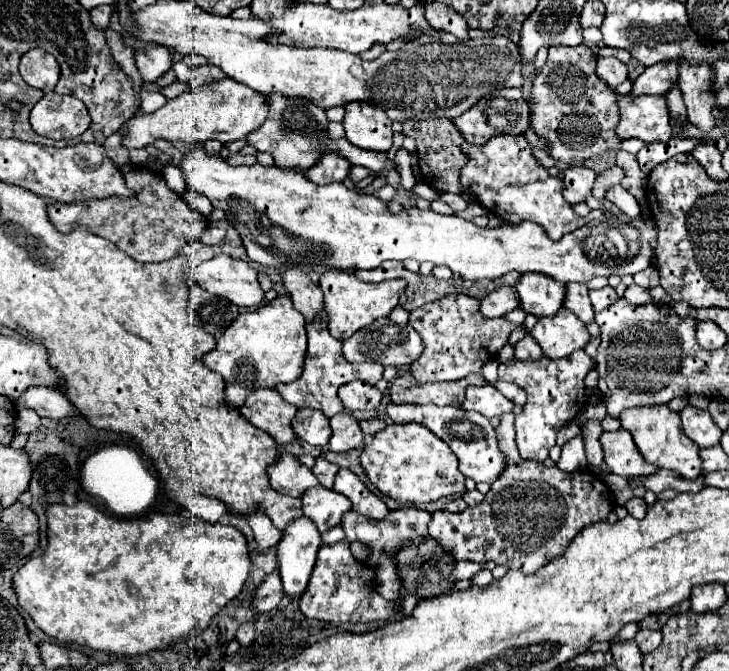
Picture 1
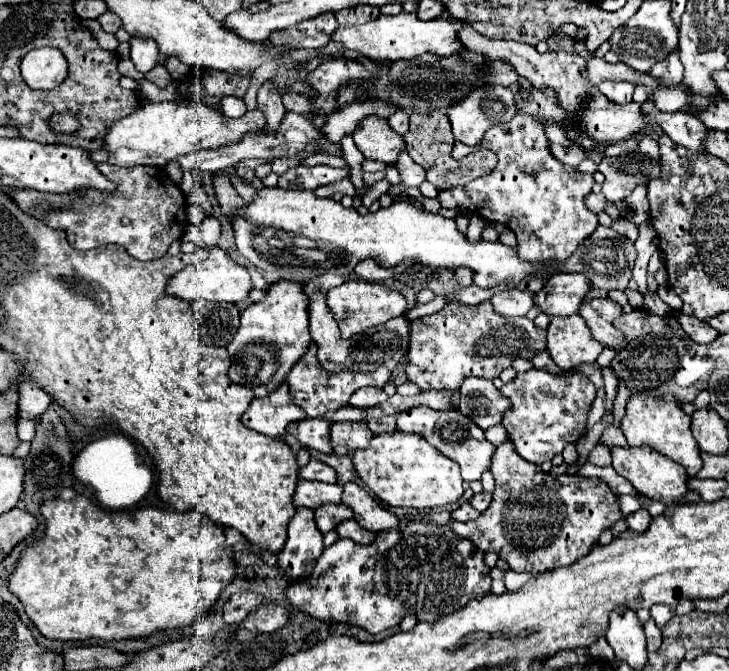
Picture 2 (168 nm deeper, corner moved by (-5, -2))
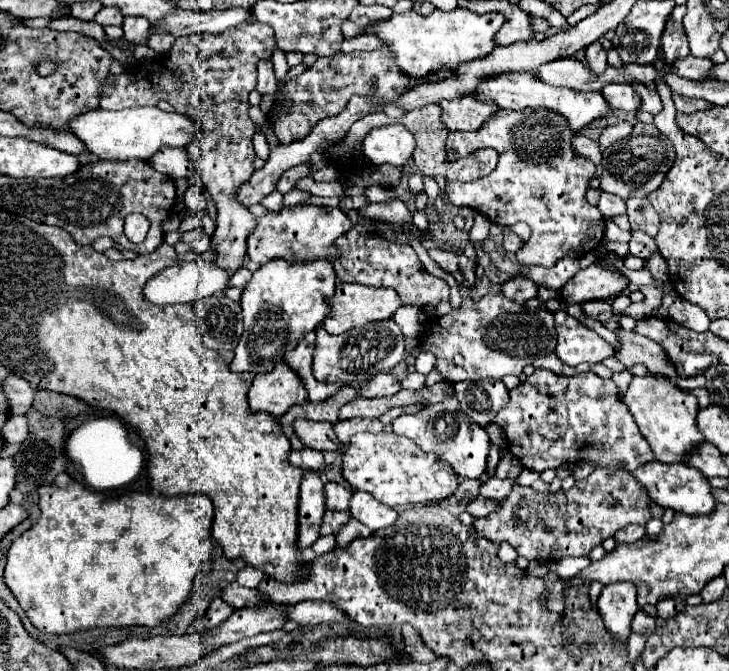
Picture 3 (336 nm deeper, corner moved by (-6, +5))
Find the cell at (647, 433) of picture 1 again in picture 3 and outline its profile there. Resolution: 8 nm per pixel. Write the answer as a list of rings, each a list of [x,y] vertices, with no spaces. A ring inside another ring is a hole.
[[[633,377],[621,401],[633,413],[635,423],[639,425],[643,437],[649,441],[657,461],[683,463],[689,457],[689,453],[703,443],[703,435],[699,433],[695,423],[699,411],[697,399],[691,393],[675,387],[673,383],[655,377]]]

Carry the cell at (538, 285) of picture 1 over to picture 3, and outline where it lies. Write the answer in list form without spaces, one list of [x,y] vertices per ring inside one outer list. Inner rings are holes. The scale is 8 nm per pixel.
[[[589,265],[585,269],[579,269],[575,277],[571,277],[559,291],[559,299],[565,305],[583,305],[587,301],[597,299],[609,299],[613,295],[619,295],[629,281],[625,275],[611,273],[607,269],[601,269],[599,265]]]

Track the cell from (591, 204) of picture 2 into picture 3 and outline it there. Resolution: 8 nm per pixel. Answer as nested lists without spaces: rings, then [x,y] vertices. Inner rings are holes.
[[[601,193],[597,207],[605,217],[613,217],[613,215],[619,215],[619,213],[627,211],[625,201],[621,197],[615,197],[615,195],[609,195],[609,193]]]

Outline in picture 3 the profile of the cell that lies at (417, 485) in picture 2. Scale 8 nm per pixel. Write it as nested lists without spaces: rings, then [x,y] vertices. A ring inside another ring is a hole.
[[[357,433],[351,437],[349,447],[343,455],[343,477],[353,489],[371,493],[377,501],[387,507],[397,505],[425,505],[427,501],[441,501],[455,493],[457,473],[433,453],[423,453],[411,439],[399,437],[397,433]]]

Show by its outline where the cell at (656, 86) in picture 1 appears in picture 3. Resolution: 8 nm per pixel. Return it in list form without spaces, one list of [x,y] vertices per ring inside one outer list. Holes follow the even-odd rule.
[[[673,13],[667,27],[665,27],[665,33],[663,33],[663,39],[661,39],[661,49],[663,49],[663,59],[667,61],[667,65],[671,67],[673,61],[677,57],[687,57],[689,55],[689,43],[687,43],[687,37],[683,33],[683,25],[681,25],[681,19],[683,19],[685,13]]]

